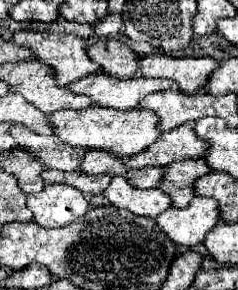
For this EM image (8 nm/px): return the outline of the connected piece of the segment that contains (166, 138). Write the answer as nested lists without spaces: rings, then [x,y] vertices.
[[[185,123],[177,129],[161,133],[159,139],[151,147],[147,147],[145,151],[141,151],[135,157],[125,159],[125,163],[127,163],[127,167],[135,167],[135,169],[165,167],[175,161],[203,157],[205,151],[207,151],[207,143],[197,139],[197,135],[193,131],[193,123]]]

